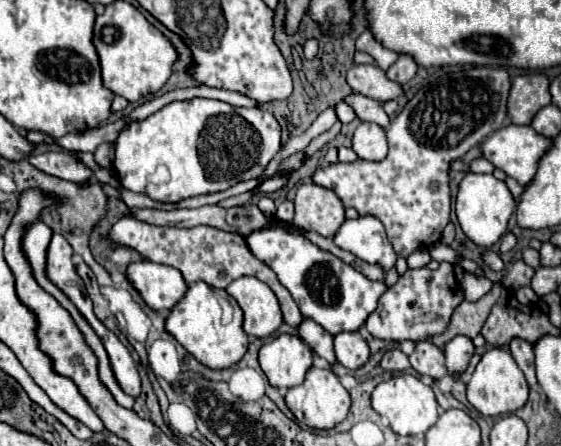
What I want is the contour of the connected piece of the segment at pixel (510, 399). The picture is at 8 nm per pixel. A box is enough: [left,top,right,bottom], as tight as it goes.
[467,348,529,416]

